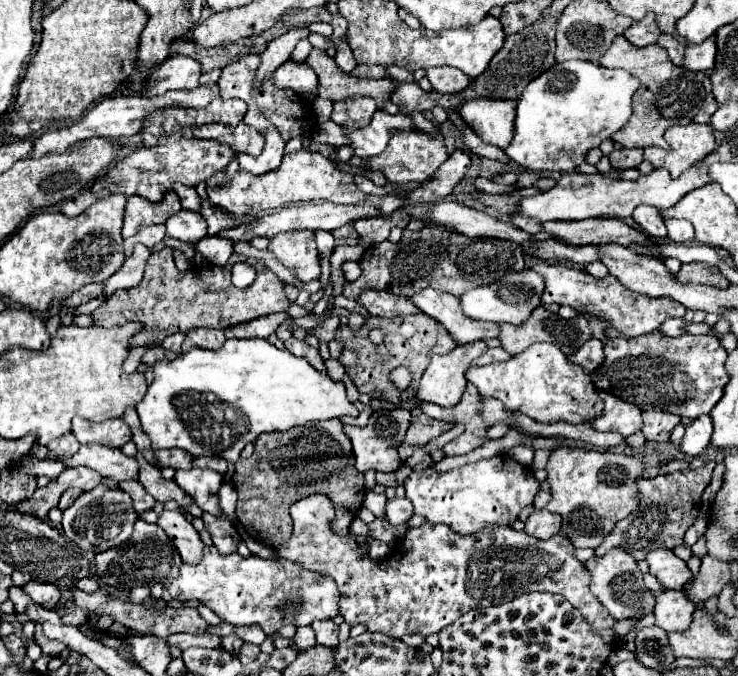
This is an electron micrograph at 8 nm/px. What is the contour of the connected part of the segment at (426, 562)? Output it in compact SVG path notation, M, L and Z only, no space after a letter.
M310 495L306 499L300 499L292 505L292 517L294 517L294 533L292 539L282 543L276 553L284 559L290 559L298 565L302 565L308 571L316 571L320 575L328 575L336 581L340 589L340 615L348 625L366 625L368 631L378 631L384 635L390 635L394 639L400 639L406 633L416 633L422 637L428 637L432 633L442 631L448 623L454 623L460 615L474 607L490 607L500 605L506 601L512 601L524 593L532 591L548 591L558 593L570 601L572 607L576 607L584 619L602 635L604 643L616 645L618 635L614 631L616 619L608 615L608 611L598 603L598 599L590 593L590 573L586 573L584 563L580 563L574 557L574 545L566 535L554 535L546 541L540 541L536 537L526 535L524 531L516 531L510 525L494 525L484 527L482 531L474 535L458 535L450 531L446 525L432 525L422 523L420 527L412 527L406 531L402 541L392 549L388 559L384 561L372 561L368 555L358 551L358 545L354 543L352 535L334 535L332 521L334 521L334 505L326 495Z

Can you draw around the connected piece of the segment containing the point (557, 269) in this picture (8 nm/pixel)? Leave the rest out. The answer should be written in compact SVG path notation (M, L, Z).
M536 263L530 269L534 269L536 273L540 273L544 277L542 303L546 303L546 305L548 303L570 305L574 309L588 307L590 313L596 313L604 321L612 323L626 337L638 337L638 335L644 335L644 333L652 333L668 317L684 317L684 311L686 311L686 307L682 307L682 303L678 303L670 297L654 299L654 297L634 293L634 291L622 287L622 283L618 283L618 279L614 279L612 275L608 275L604 279L596 279L586 271L566 267L566 265L548 265L548 263Z

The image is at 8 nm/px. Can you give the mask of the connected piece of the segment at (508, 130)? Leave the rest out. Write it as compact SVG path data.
M472 99L466 101L458 113L482 141L502 149L510 143L514 131L516 101Z

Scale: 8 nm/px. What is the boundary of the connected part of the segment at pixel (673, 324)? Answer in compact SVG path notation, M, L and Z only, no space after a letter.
M668 319L662 327L660 327L662 335L668 337L680 337L686 333L686 321L684 319Z

